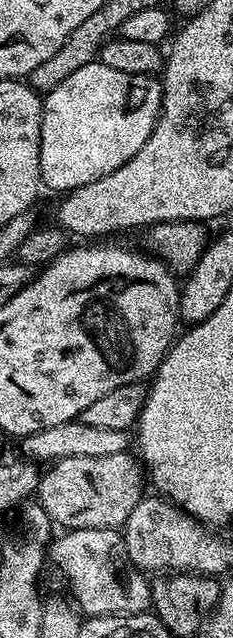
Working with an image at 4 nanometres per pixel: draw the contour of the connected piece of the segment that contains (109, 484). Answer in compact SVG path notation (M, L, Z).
M124 452L117 456L69 456L50 463L40 473L37 501L51 517L52 523L64 531L85 528L119 530L129 512L145 496L145 470L136 455Z

